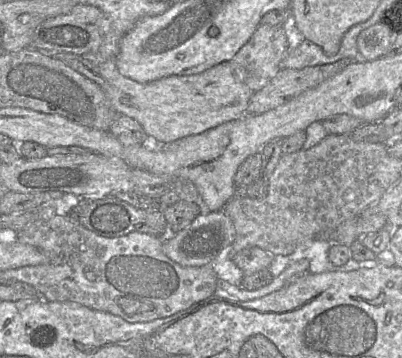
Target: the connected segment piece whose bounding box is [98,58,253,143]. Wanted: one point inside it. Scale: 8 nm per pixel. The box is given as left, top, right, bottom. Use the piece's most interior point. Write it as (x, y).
(173, 107)

